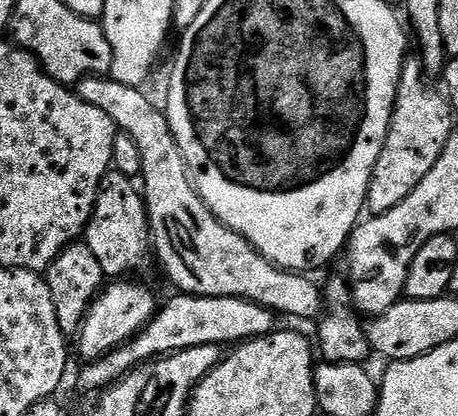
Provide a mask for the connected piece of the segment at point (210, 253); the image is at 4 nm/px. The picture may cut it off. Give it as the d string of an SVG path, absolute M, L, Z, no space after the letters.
M110 76L84 78L77 86L78 101L104 110L116 127L122 133L133 136L137 148L141 148L141 193L143 201L147 203L147 216L151 220L153 250L157 255L157 262L159 258L164 272L176 286L174 289L184 294L195 294L199 298L244 298L261 304L266 310L274 310L279 316L288 314L291 318L318 319L325 310L322 289L318 285L315 287L307 279L310 277L306 273L275 266L249 240L245 240L237 232L230 230L224 222L219 222L217 216L213 216L213 212L207 207L205 200L201 200L195 185L191 183L187 162L179 150L177 140L171 135L171 125L166 113L160 107L158 110L143 92L138 86L121 84Z

